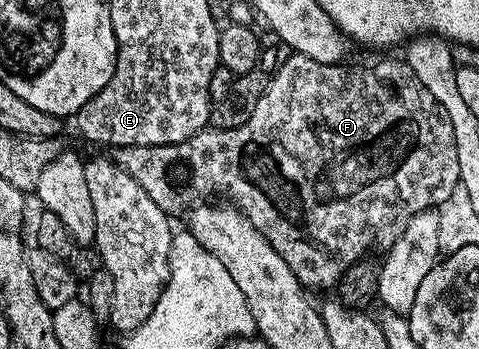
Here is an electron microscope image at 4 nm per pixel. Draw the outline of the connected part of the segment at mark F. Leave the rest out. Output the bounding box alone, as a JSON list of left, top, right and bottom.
[111,54,461,289]

